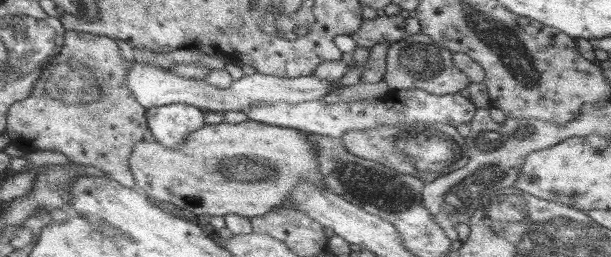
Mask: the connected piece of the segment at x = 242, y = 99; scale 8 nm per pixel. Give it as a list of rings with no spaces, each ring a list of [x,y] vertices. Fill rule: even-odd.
[[[137,62],[132,64],[133,66],[126,76],[126,87],[130,88],[131,94],[134,94],[134,97],[145,108],[184,103],[197,107],[206,113],[242,112],[259,101],[265,101],[269,104],[279,101],[296,104],[303,101],[322,100],[332,89],[344,87],[339,83],[339,80],[336,82],[336,80],[318,79],[313,74],[296,78],[283,78],[255,72],[252,75],[245,74],[240,80],[233,80],[226,89],[222,89],[210,85],[206,80],[186,79],[150,64],[138,64]]]

